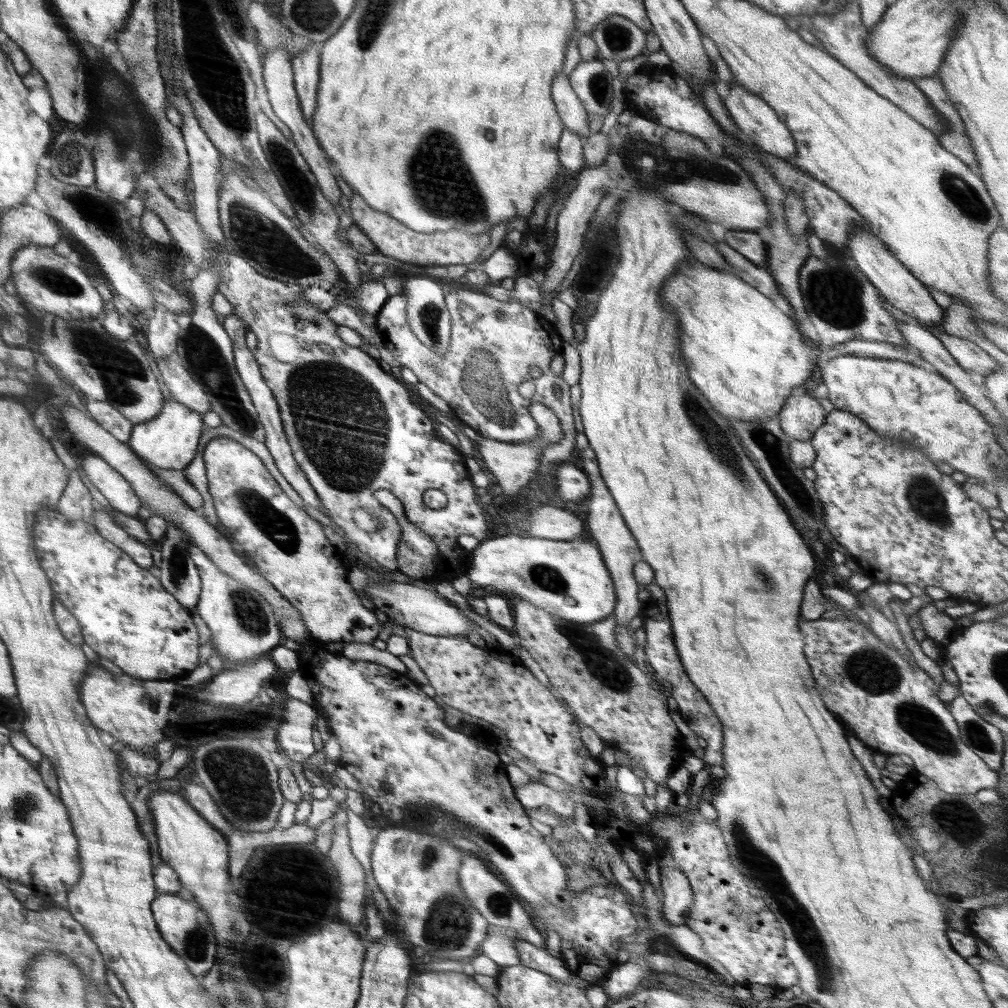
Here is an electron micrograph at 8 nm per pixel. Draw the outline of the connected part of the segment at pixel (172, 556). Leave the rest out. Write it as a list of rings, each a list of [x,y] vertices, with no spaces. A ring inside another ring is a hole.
[[[167,520],[167,532],[157,547],[162,552],[158,570],[161,585],[191,614],[201,595],[199,570],[190,558],[192,544],[187,536]]]

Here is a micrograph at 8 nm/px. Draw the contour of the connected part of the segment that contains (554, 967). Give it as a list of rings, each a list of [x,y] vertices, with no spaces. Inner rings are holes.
[[[520,939],[515,942],[516,951],[520,953],[520,963],[524,967],[530,967],[537,971],[543,972],[557,981],[564,984],[574,976],[568,974],[565,962],[560,958],[554,958],[544,948],[530,944],[530,942]]]

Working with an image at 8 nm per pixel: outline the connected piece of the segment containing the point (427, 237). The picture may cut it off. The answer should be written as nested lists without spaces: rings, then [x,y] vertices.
[[[353,192],[350,199],[350,212],[354,224],[358,225],[366,236],[375,244],[377,252],[384,256],[391,256],[402,262],[412,262],[412,264],[438,264],[447,267],[450,264],[470,264],[480,256],[480,246],[476,244],[476,236],[468,236],[467,232],[462,232],[456,228],[448,232],[416,232],[402,224],[399,220],[392,218],[386,212],[378,212],[370,208],[364,199]]]

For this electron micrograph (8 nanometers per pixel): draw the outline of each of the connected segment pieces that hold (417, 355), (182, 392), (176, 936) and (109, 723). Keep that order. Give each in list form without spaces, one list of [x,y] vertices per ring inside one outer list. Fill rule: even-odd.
[[[452,290],[445,295],[445,305],[451,316],[451,332],[450,345],[444,357],[424,347],[412,333],[406,320],[406,297],[403,293],[389,297],[376,316],[375,327],[384,342],[383,348],[392,353],[402,368],[412,370],[419,382],[444,399],[452,412],[456,412],[456,416],[470,424],[480,436],[500,443],[532,443],[539,437],[540,429],[530,415],[530,406],[542,404],[550,408],[560,421],[563,437],[551,442],[543,463],[536,469],[534,480],[540,480],[542,484],[548,482],[550,495],[553,495],[555,466],[570,460],[577,434],[570,386],[561,375],[557,376],[550,369],[554,356],[562,355],[563,351],[564,341],[556,324],[517,300],[504,302],[472,290]],[[461,304],[475,310],[477,319],[467,323],[460,316]],[[530,366],[540,368],[542,376],[533,380],[529,374]],[[526,381],[535,384],[534,396],[530,399],[524,399],[518,393],[518,386]]]
[[[177,354],[157,361],[157,368],[160,368],[160,376],[172,399],[196,413],[205,414],[211,411],[210,395],[202,384],[190,377],[180,364]]]
[[[178,893],[162,894],[152,903],[152,912],[163,939],[184,961],[184,965],[194,976],[206,974],[214,965],[216,939],[207,912],[196,901],[184,901]]]
[[[94,668],[88,669],[88,676],[83,678],[83,684],[79,687],[79,695],[82,697],[88,716],[92,719],[92,724],[115,737],[116,743],[121,747],[129,746],[145,754],[153,754],[156,751],[156,744],[164,740],[162,730],[168,722],[168,706],[170,706],[168,700],[174,698],[174,692],[176,692],[176,684],[172,682],[166,684],[164,690],[166,698],[160,698],[162,696],[160,692],[154,704],[154,700],[148,696],[144,688],[144,679],[136,680],[136,677],[130,678],[124,674],[114,678],[110,672],[94,670]]]

